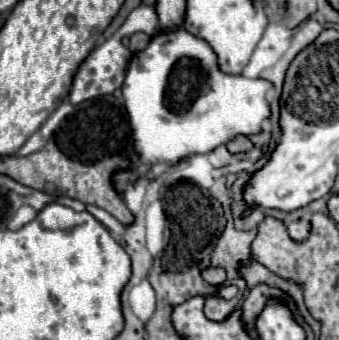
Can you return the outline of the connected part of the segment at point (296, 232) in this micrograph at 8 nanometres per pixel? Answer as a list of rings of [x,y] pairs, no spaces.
[[[296,219],[296,221],[292,221],[292,223],[288,225],[288,233],[290,233],[290,237],[292,237],[294,241],[306,239],[308,233],[310,233],[310,221],[308,221],[308,219]]]

